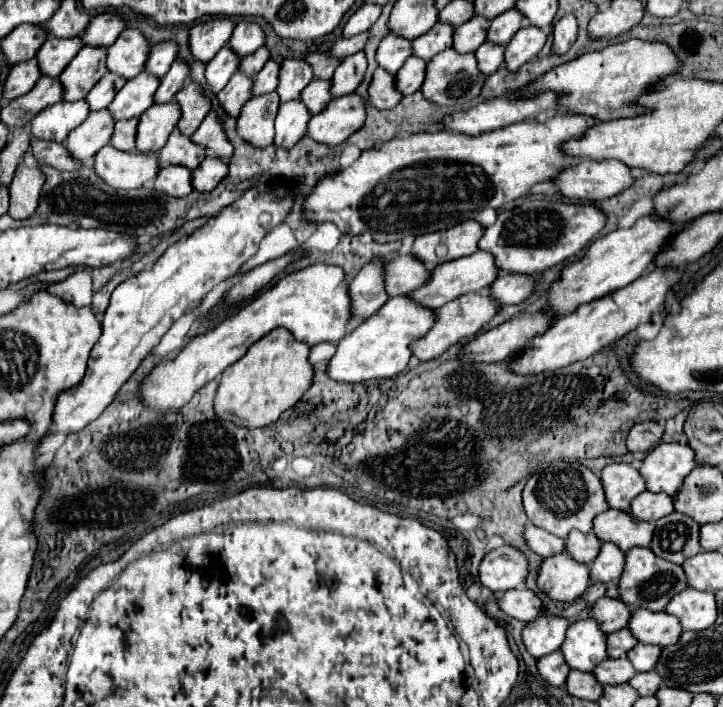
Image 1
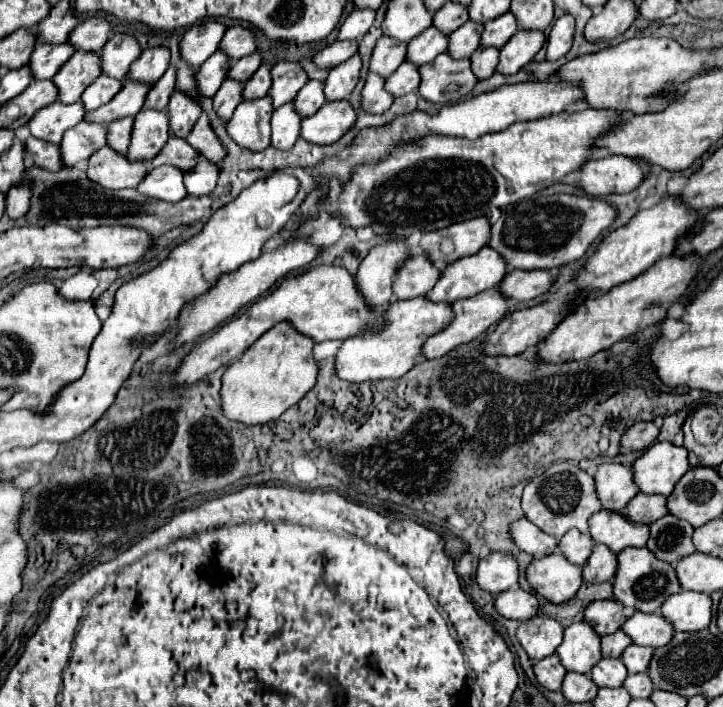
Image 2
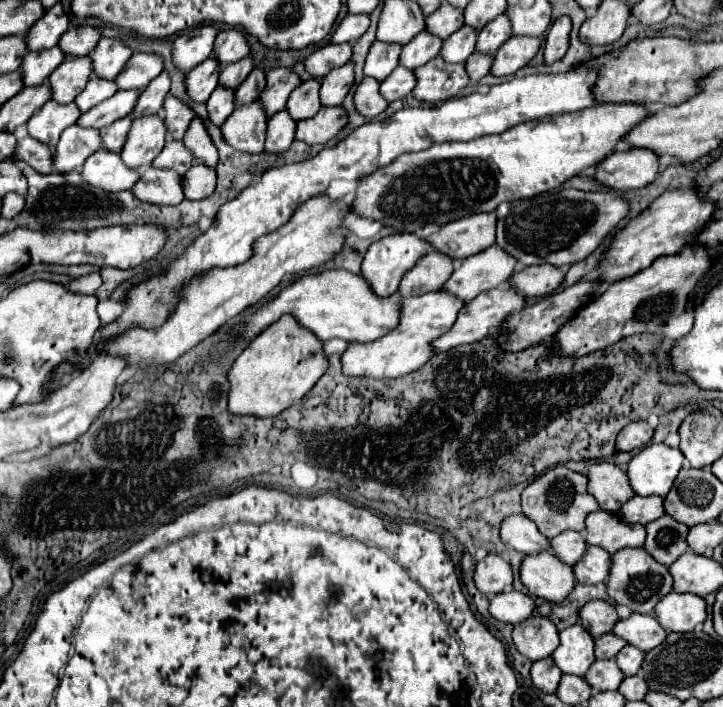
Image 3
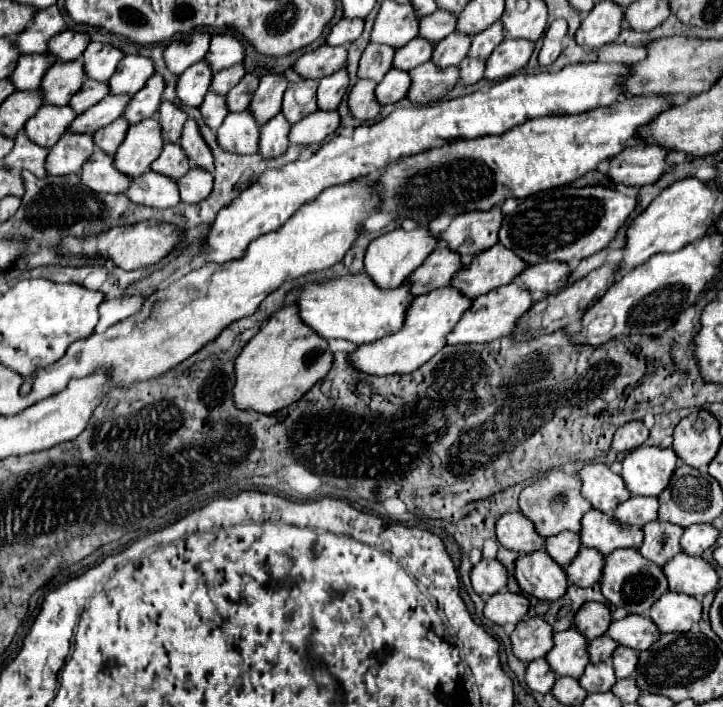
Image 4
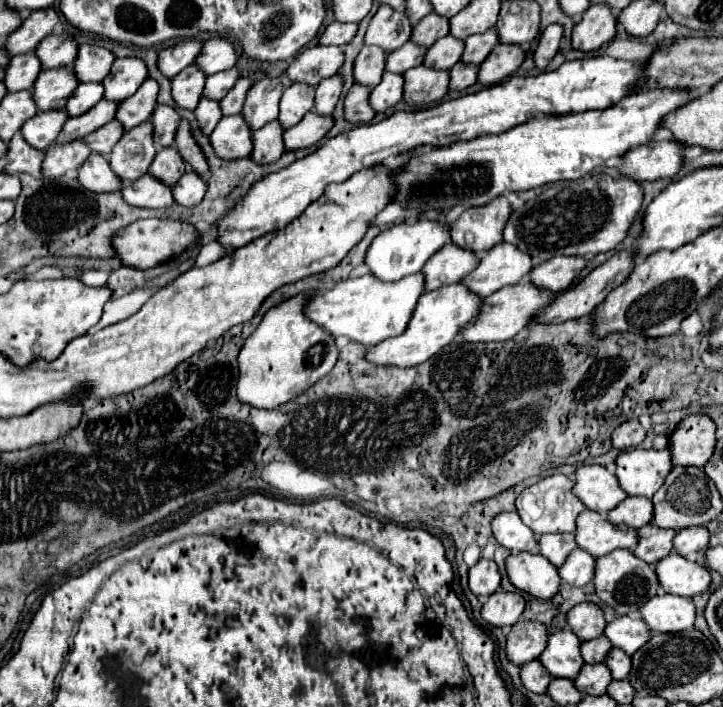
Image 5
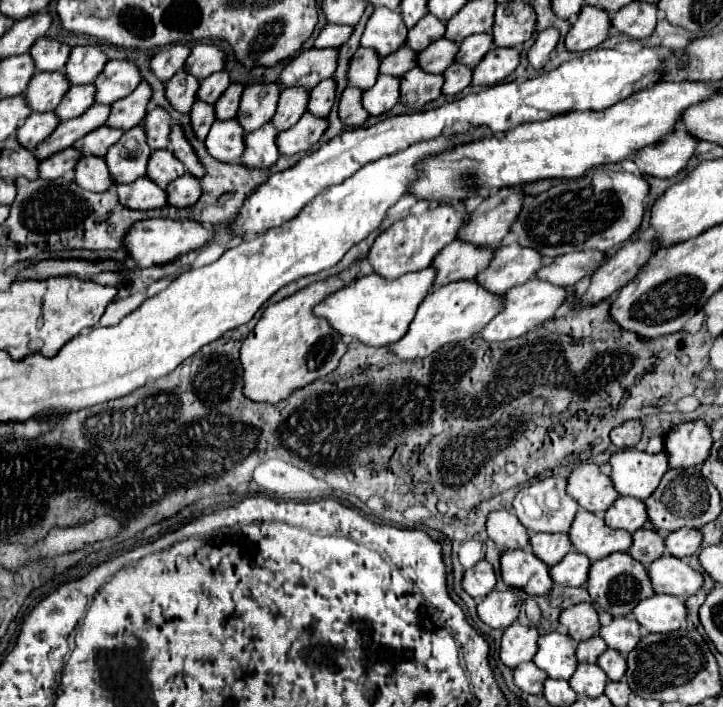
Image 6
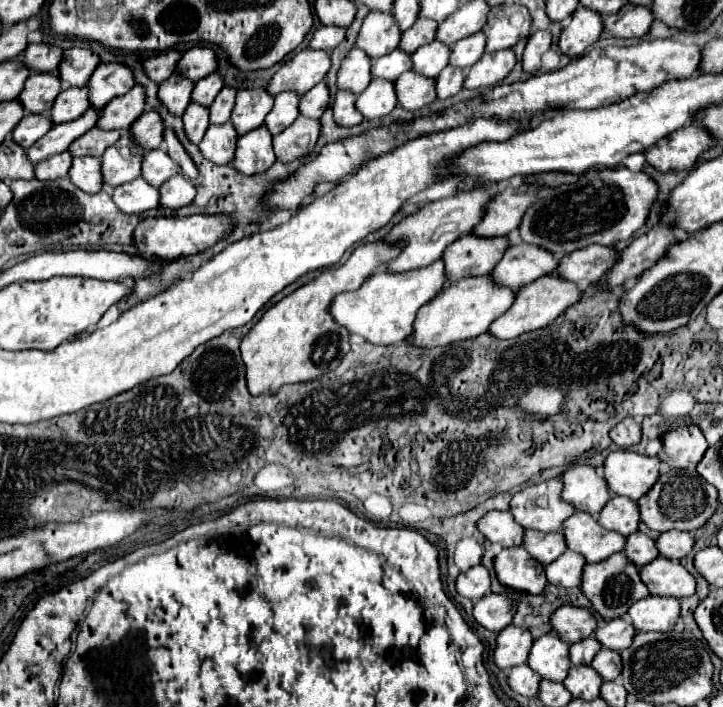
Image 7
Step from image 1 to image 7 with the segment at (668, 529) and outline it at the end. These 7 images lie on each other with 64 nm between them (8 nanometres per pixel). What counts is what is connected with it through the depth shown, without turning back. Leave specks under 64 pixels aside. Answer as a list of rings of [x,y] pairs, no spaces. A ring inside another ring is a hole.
[[[634,532],[632,536],[626,538],[626,546],[624,546],[624,554],[628,556],[630,562],[634,562],[638,568],[648,564],[650,560],[654,560],[656,554],[656,544],[654,540],[650,540],[646,534],[642,532]]]

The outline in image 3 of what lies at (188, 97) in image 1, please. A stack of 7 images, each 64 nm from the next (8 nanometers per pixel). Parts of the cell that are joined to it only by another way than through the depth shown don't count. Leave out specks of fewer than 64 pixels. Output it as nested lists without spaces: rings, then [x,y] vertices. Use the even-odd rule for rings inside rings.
[[[166,96],[166,100],[164,100],[164,124],[166,124],[168,136],[172,140],[182,140],[192,118],[194,118],[194,112],[182,100],[178,100],[174,96]]]

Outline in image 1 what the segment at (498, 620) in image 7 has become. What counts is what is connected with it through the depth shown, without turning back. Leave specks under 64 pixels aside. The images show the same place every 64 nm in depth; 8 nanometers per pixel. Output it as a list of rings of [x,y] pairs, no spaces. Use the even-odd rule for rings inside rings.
[[[514,588],[514,590],[502,592],[498,596],[498,606],[504,614],[522,622],[530,622],[542,612],[540,598],[528,588],[522,588],[522,590]]]

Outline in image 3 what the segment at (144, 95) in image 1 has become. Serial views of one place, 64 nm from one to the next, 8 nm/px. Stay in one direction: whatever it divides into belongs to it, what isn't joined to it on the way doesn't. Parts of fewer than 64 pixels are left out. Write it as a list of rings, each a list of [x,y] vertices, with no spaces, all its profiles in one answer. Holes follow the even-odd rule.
[[[118,90],[112,98],[100,102],[96,108],[90,108],[84,112],[78,120],[78,126],[82,128],[104,128],[110,126],[114,120],[120,120],[124,116],[130,116],[132,108],[136,106],[136,96],[140,92],[128,92],[128,90]]]

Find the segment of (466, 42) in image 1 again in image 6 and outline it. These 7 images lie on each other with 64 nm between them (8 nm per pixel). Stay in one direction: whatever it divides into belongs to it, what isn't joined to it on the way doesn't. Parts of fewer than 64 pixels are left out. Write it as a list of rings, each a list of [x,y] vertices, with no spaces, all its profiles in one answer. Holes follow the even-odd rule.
[[[444,38],[432,42],[428,48],[418,52],[418,68],[430,74],[442,74],[454,62],[456,46],[458,46],[456,42]]]

